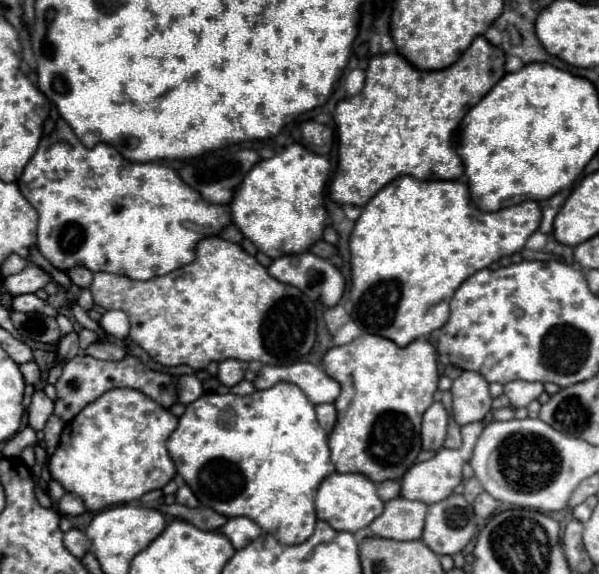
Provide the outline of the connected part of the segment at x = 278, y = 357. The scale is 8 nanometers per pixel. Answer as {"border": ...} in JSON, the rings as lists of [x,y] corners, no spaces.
{"border":[[[209,236],[209,238],[203,238],[197,242],[197,248],[195,248],[195,260],[179,270],[173,270],[165,276],[157,276],[157,278],[151,278],[147,282],[137,282],[137,280],[131,280],[127,276],[119,276],[119,274],[109,274],[109,272],[97,272],[95,278],[93,278],[93,284],[91,284],[91,294],[95,298],[95,304],[107,308],[107,310],[123,310],[129,320],[131,320],[131,332],[129,332],[129,338],[133,342],[137,342],[155,362],[163,364],[163,366],[179,366],[179,364],[189,364],[191,368],[195,370],[203,370],[207,368],[209,362],[223,362],[223,358],[239,358],[239,360],[245,360],[245,362],[251,362],[251,360],[257,360],[261,364],[287,364],[287,362],[297,362],[301,356],[305,356],[313,342],[315,342],[315,304],[313,300],[309,300],[299,288],[295,286],[287,286],[275,278],[271,278],[267,274],[267,270],[251,256],[247,254],[239,244],[233,244],[233,242],[227,242],[219,236]]]}

